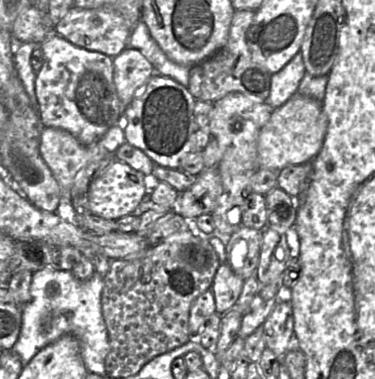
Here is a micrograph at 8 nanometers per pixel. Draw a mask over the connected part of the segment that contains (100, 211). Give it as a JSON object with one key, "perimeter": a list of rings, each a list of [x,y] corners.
{"perimeter":[[[115,159],[91,185],[90,212],[116,221],[132,214],[150,190],[150,177]]]}

